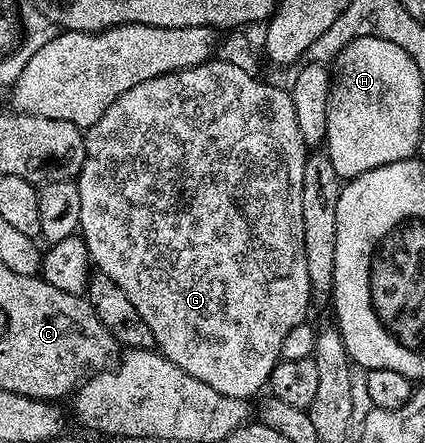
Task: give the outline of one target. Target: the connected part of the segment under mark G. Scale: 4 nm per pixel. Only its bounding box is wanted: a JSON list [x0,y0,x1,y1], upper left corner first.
[75,57,311,401]

